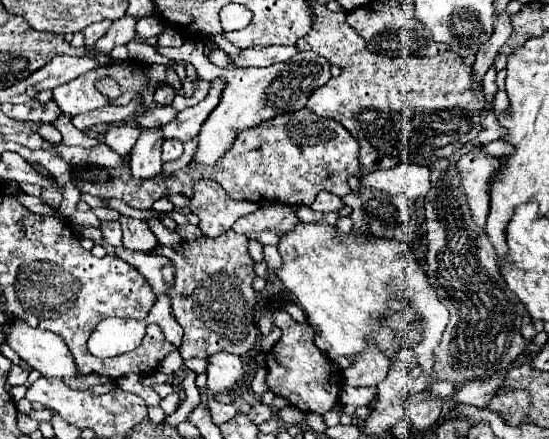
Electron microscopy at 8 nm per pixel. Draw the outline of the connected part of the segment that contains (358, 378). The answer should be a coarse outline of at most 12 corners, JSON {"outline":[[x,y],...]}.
{"outline":[[369,345],[345,371],[347,385],[377,387],[389,359]]}

